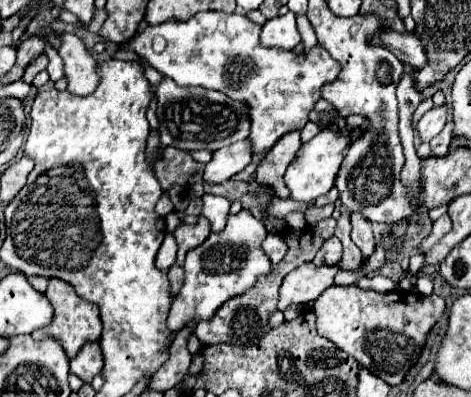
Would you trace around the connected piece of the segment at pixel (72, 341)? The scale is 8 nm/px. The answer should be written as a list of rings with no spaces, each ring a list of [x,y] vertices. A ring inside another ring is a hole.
[[[50,279],[48,289],[46,289],[46,297],[48,297],[48,301],[50,301],[52,307],[54,307],[54,319],[52,319],[50,325],[46,325],[46,327],[42,327],[42,329],[36,329],[36,331],[32,333],[34,339],[46,339],[46,337],[56,339],[56,341],[62,345],[62,349],[66,351],[68,359],[74,359],[76,353],[78,353],[86,343],[98,343],[98,341],[100,341],[102,323],[100,323],[98,309],[96,309],[92,303],[80,299],[80,297],[76,295],[76,291],[72,289],[72,285],[68,285],[68,283],[60,281],[60,279]]]

